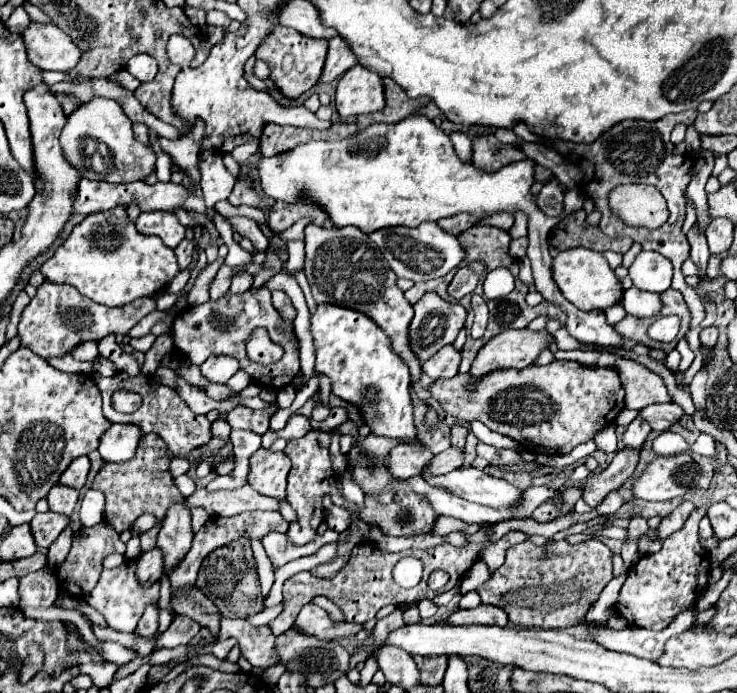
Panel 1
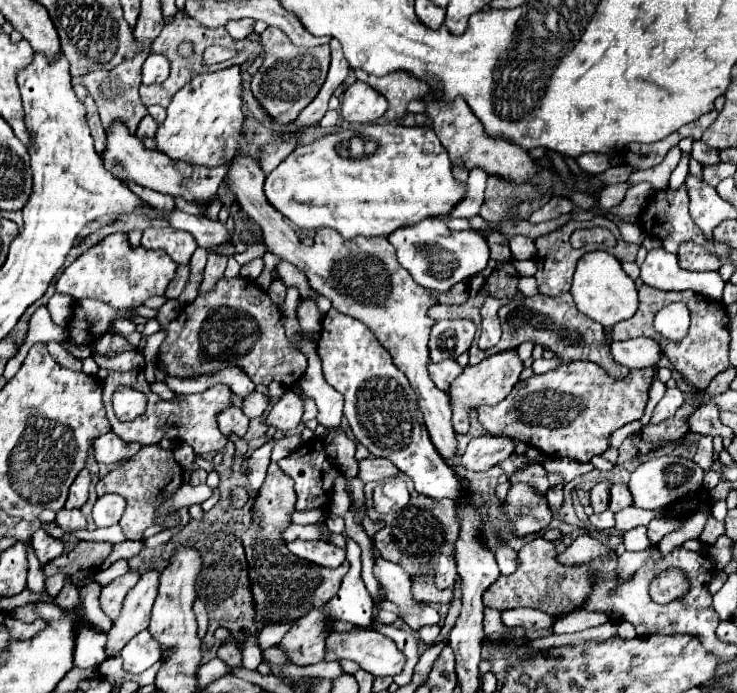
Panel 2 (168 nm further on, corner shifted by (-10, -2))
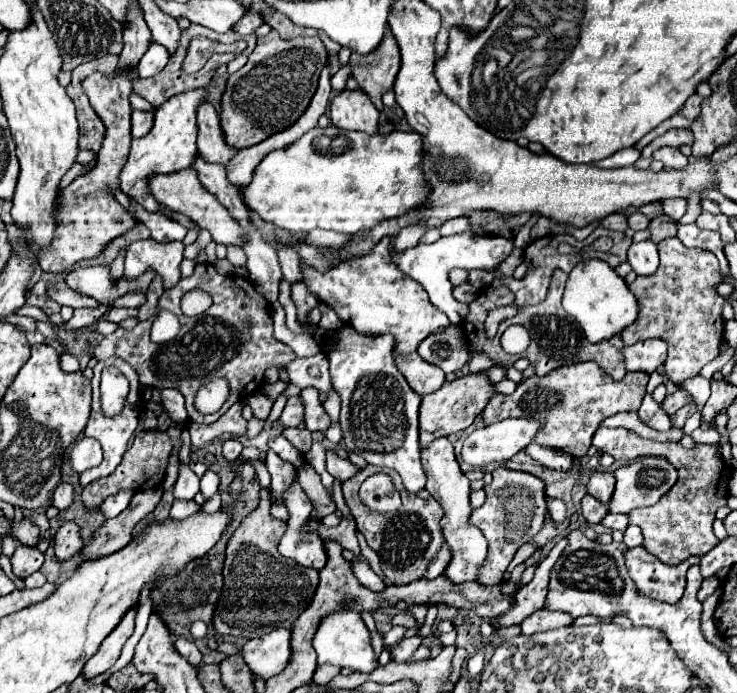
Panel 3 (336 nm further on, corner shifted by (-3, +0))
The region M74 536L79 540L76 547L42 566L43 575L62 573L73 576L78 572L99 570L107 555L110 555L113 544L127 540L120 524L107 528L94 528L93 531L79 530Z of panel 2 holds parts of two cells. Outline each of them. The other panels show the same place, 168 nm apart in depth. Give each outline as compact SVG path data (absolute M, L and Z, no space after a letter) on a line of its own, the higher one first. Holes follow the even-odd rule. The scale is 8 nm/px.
M120 524L107 528L94 528L93 531L79 530L75 532L74 536L76 536L78 540L107 541L113 544L127 540L127 537L123 535Z
M79 540L70 552L42 566L42 573L45 576L56 573L73 576L78 572L99 570L107 555L110 555L111 548L113 543L107 541Z

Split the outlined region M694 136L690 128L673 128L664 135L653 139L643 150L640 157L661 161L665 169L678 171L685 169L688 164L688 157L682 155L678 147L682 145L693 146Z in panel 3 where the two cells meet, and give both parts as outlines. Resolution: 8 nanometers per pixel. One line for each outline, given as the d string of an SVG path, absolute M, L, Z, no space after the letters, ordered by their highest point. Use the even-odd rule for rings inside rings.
M673 128L664 135L660 135L656 139L653 139L653 141L640 151L640 157L643 157L643 159L651 159L653 152L661 147L669 146L678 148L682 145L693 146L693 141L694 136L690 128Z
M661 147L653 152L653 159L661 161L665 169L678 171L685 169L688 164L688 157L682 155L681 151L675 147Z

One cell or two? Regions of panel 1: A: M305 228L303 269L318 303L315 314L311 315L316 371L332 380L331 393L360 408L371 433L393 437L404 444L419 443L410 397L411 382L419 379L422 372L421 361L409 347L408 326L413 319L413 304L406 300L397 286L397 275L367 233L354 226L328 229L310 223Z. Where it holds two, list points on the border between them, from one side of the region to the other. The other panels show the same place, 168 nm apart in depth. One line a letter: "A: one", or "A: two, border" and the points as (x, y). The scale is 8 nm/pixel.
A: two, border (318, 304), (338, 304), (367, 314), (387, 335), (391, 348), (407, 365), (411, 381)

